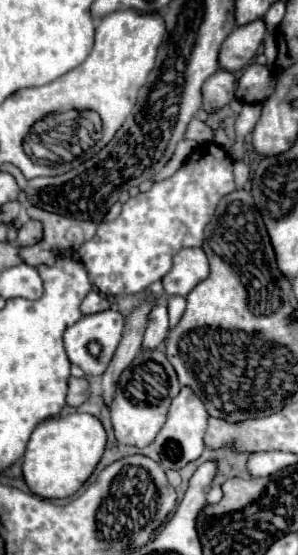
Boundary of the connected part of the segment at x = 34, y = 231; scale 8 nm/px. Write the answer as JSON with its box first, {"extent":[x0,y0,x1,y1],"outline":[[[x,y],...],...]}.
{"extent":[16,221,42,247],"outline":[[[26,221],[22,225],[22,229],[18,229],[18,239],[16,243],[20,247],[28,247],[28,245],[36,245],[42,239],[42,225],[38,221]]]}

